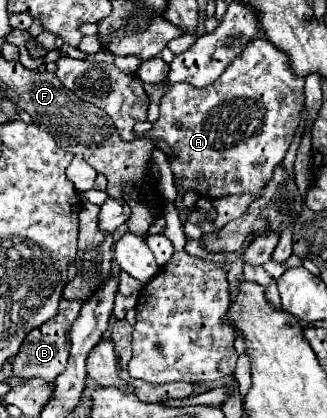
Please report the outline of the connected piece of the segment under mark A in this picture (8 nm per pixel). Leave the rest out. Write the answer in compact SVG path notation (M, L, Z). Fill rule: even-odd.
M253 39L249 41L247 49L243 49L241 57L237 57L237 61L225 69L213 87L199 91L187 83L169 85L159 103L159 119L153 123L153 129L147 135L161 137L175 151L171 171L183 191L195 189L207 199L257 191L261 185L265 185L265 181L271 179L273 169L283 161L295 137L305 101L303 83L305 81L299 77L293 77L289 59L283 51L275 49L265 39Z

